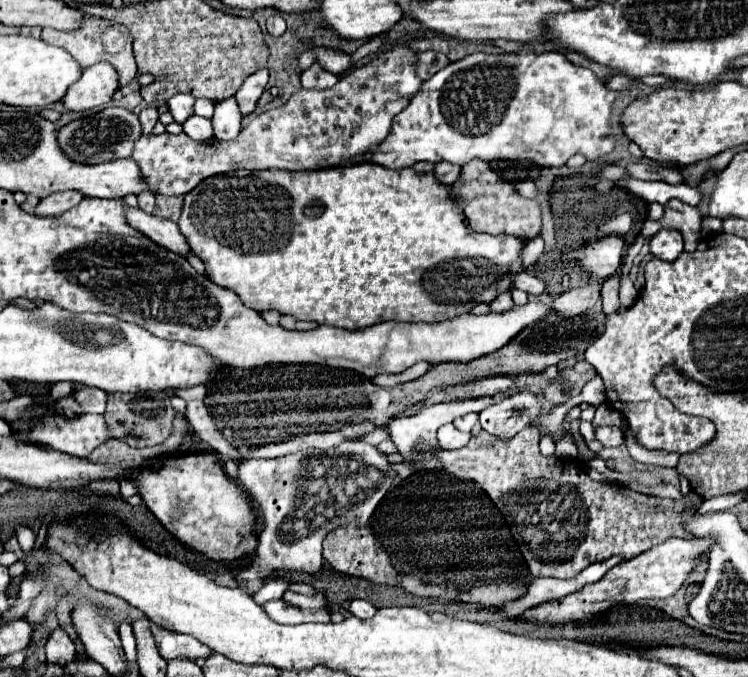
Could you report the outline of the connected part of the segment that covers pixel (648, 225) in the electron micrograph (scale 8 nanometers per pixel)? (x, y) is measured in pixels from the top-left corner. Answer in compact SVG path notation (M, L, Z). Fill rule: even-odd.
M670 200L666 205L667 213L663 217L654 221L648 219L641 230L644 238L652 237L662 228L677 228L683 234L685 240L685 252L693 252L697 248L697 242L701 238L701 222L703 216L699 208L689 206L681 200Z

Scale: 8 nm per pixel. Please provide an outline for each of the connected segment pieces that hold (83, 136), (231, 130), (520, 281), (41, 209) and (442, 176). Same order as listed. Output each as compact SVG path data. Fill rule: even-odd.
M105 108L93 116L73 120L59 128L57 142L69 160L77 164L101 164L117 158L129 158L133 154L133 144L141 134L143 132L137 114L127 108Z
M233 98L221 100L215 104L215 114L211 118L213 122L213 136L217 140L233 140L241 130L241 112L237 108L237 102Z
M521 272L519 276L515 276L513 284L515 284L515 288L519 288L519 290L531 294L531 296L543 296L543 294L547 294L543 280L539 280L533 272L531 274L529 272Z
M59 192L59 194L39 200L35 214L37 216L57 216L57 214L67 212L69 208L77 206L81 200L83 200L83 196L79 192Z
M439 162L435 166L435 176L437 176L439 182L443 182L447 186L453 186L457 182L457 178L459 178L459 170L461 168L457 168L457 166L449 164L449 162Z

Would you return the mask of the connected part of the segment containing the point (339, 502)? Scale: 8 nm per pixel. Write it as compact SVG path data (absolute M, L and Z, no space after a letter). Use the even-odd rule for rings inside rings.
M363 440L343 442L331 450L307 450L305 454L287 454L279 458L253 458L243 460L239 464L239 478L237 482L247 490L249 498L255 504L255 510L263 516L263 530L259 536L259 548L253 556L247 570L237 574L239 586L247 594L255 594L273 574L277 572L309 572L315 576L323 568L321 558L321 542L325 534L333 528L339 528L341 524L347 524L353 518L359 518L361 524L369 520L377 504L383 500L383 496L389 492L395 472L391 470L391 462L387 460L387 454L379 452L377 446L367 444ZM327 470L331 470L331 476L327 478Z

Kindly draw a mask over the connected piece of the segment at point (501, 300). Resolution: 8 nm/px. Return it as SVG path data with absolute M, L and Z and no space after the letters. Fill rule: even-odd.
M501 294L497 300L493 300L493 302L489 304L491 312L505 312L505 310L511 308L511 306L513 306L513 302L511 302L511 294Z

